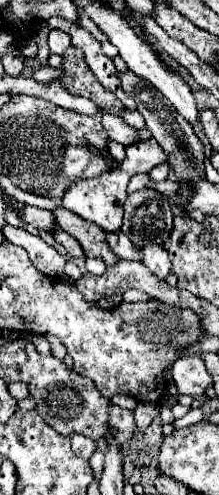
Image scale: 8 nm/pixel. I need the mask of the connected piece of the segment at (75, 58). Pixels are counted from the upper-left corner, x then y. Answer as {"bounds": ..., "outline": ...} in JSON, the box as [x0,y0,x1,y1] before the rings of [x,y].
{"bounds":[61,47,123,115],"outline":[[[69,47],[63,53],[63,65],[65,75],[61,77],[61,81],[65,81],[65,87],[75,93],[75,95],[83,95],[91,101],[95,101],[95,105],[99,105],[101,109],[117,115],[123,109],[123,103],[109,93],[107,89],[103,89],[103,85],[99,85],[99,81],[95,81],[95,75],[87,69],[87,63],[83,61],[83,55],[79,53],[79,49]]]}

